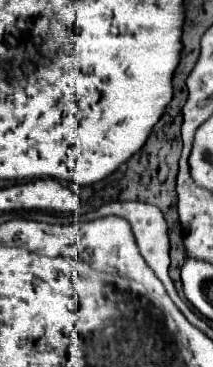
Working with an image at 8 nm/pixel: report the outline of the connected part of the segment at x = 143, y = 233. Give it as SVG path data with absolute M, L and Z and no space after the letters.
M119 201L105 203L99 209L91 211L91 219L105 217L105 215L119 215L131 223L131 231L135 235L141 257L153 269L153 273L163 281L165 289L175 289L173 281L169 279L169 273L167 273L169 271L169 237L167 237L167 223L163 219L163 213L149 203L119 203Z

